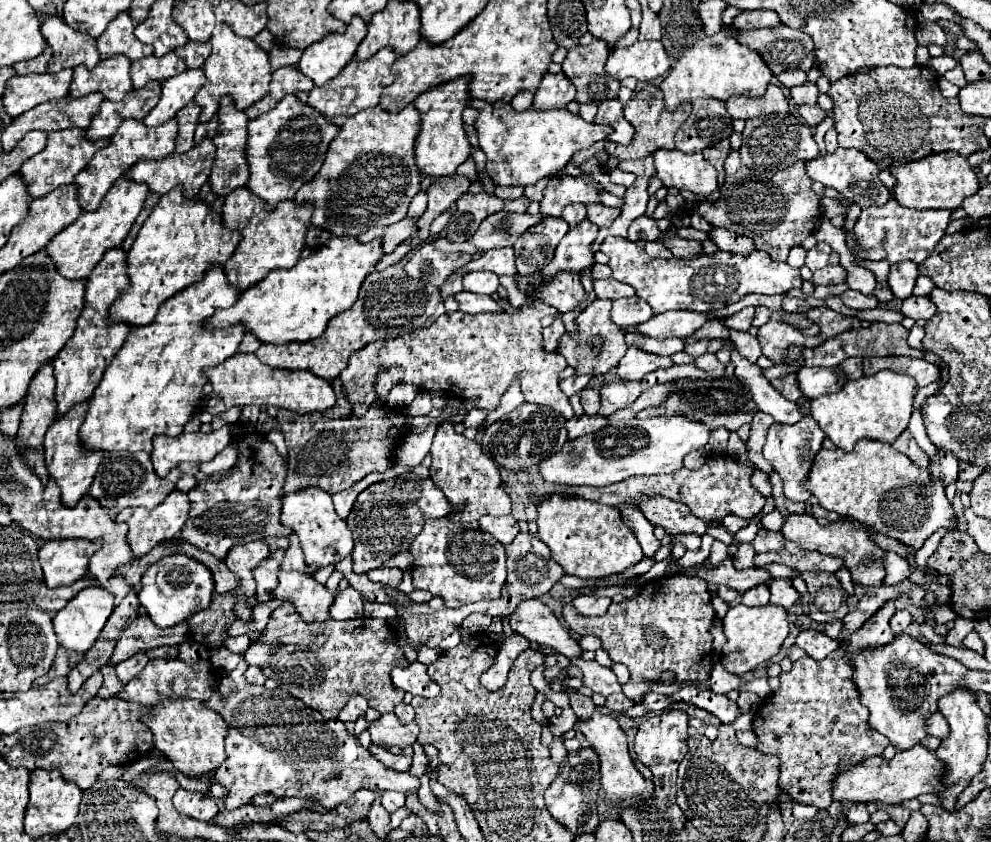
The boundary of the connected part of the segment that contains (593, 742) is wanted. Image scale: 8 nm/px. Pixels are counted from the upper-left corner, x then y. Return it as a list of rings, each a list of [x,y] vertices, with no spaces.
[[[595,710],[589,718],[579,718],[579,732],[587,738],[589,746],[597,752],[599,756],[599,766],[601,766],[601,786],[607,794],[609,804],[619,804],[621,800],[639,796],[645,790],[645,780],[643,776],[637,772],[631,756],[629,756],[629,744],[627,744],[627,736],[621,730],[617,718],[609,712],[599,712]]]

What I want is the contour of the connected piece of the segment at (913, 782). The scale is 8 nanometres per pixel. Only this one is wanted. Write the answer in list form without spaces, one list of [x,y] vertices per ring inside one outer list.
[[[917,744],[917,748],[899,752],[893,760],[873,756],[873,758],[867,758],[867,760],[855,764],[851,770],[841,772],[833,782],[833,800],[899,804],[903,800],[917,798],[925,792],[941,792],[941,788],[945,788],[941,784],[943,774],[945,774],[945,764],[941,760],[937,760],[935,752]]]

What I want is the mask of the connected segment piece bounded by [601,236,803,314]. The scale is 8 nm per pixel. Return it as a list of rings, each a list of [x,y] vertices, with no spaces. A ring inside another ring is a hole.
[[[607,238],[601,244],[611,260],[613,278],[627,282],[635,288],[637,296],[647,300],[653,314],[663,314],[667,310],[693,310],[693,312],[715,312],[721,310],[747,294],[787,294],[793,288],[801,288],[801,274],[787,262],[771,260],[769,254],[755,250],[751,256],[741,256],[733,252],[721,252],[695,258],[651,258],[641,246],[625,238]]]

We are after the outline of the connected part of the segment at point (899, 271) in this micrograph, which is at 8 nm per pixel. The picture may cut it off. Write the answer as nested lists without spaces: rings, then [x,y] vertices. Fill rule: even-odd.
[[[897,262],[897,264],[891,264],[891,270],[887,274],[887,282],[889,282],[889,288],[893,290],[893,294],[901,300],[909,298],[911,292],[913,292],[913,286],[917,282],[917,276],[919,276],[919,270],[917,270],[917,264],[913,262]]]

